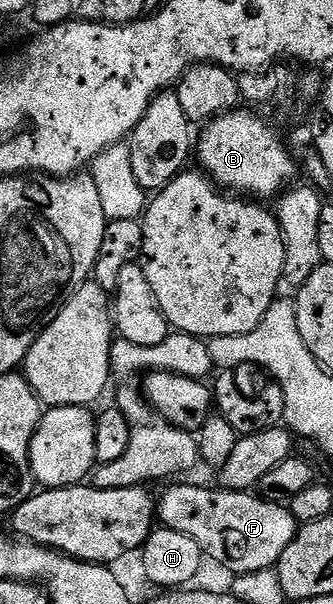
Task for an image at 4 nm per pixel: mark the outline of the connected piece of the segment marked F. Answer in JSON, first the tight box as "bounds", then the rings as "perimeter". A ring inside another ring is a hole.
{"bounds":[157,481,300,577],"perimeter":[[[179,481],[171,487],[162,496],[161,494],[157,499],[157,519],[162,526],[168,527],[169,529],[177,529],[177,533],[185,533],[189,537],[193,537],[193,541],[197,541],[197,545],[202,549],[204,556],[208,560],[211,559],[215,563],[220,563],[227,571],[232,571],[232,576],[238,577],[240,575],[248,575],[249,573],[257,573],[258,571],[270,571],[276,566],[281,557],[281,553],[285,553],[285,549],[289,549],[289,545],[294,541],[295,534],[299,531],[300,524],[295,522],[293,513],[291,512],[290,506],[282,503],[271,503],[269,500],[260,497],[255,493],[248,493],[245,491],[229,491],[226,489],[216,489],[214,486],[211,487],[194,487],[191,483],[183,483],[187,481]]]}

